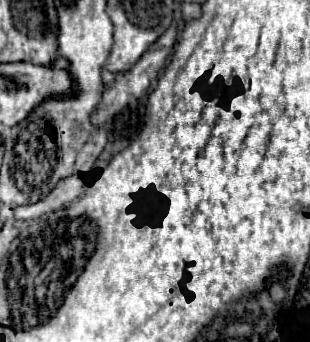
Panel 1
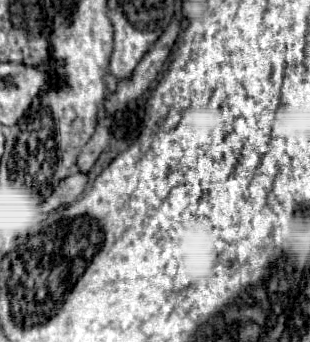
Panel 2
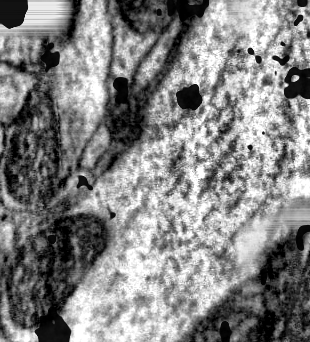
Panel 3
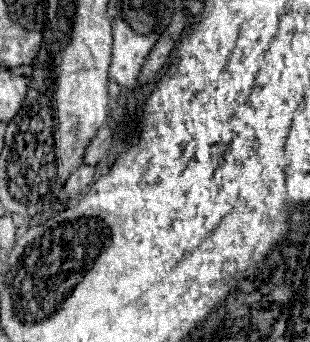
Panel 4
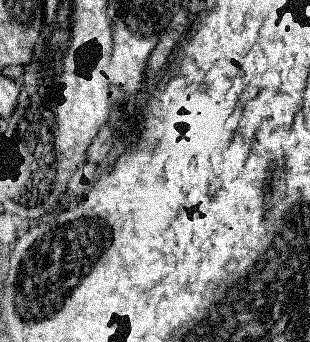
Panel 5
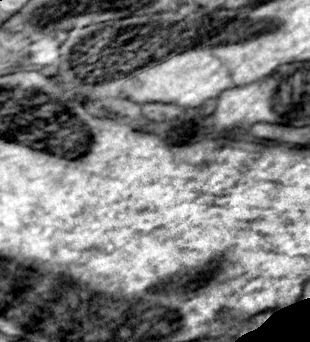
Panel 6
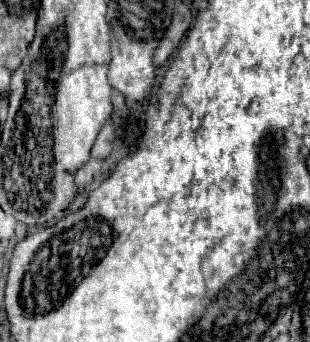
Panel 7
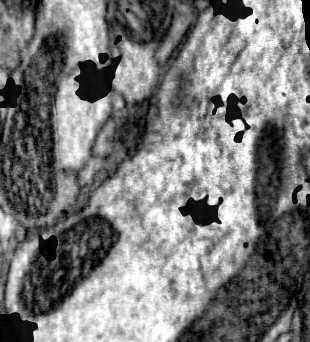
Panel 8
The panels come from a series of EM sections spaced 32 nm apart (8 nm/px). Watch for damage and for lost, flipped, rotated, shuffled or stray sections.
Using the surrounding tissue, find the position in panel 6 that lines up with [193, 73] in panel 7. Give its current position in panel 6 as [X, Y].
[260, 168]

